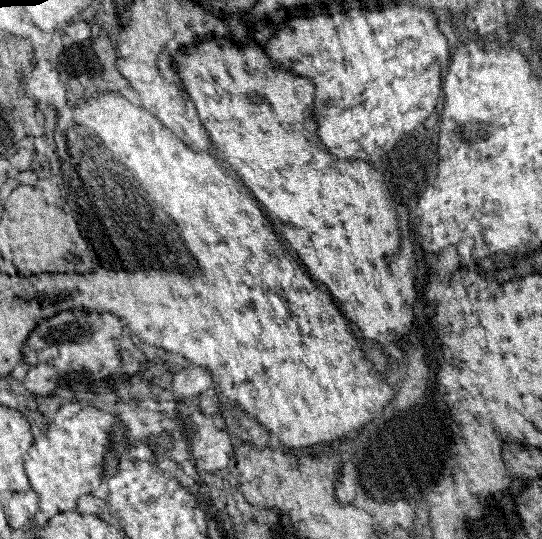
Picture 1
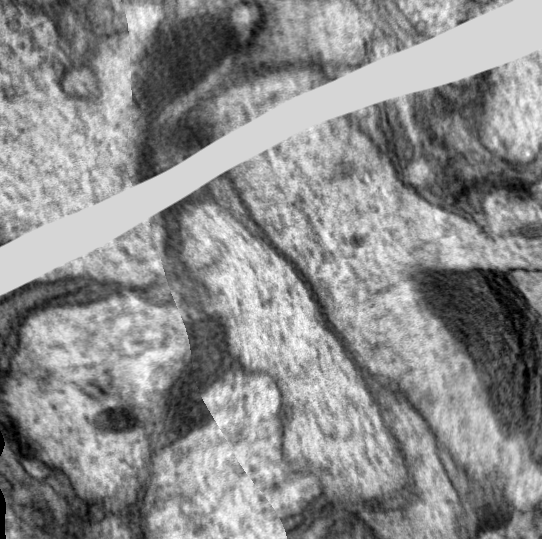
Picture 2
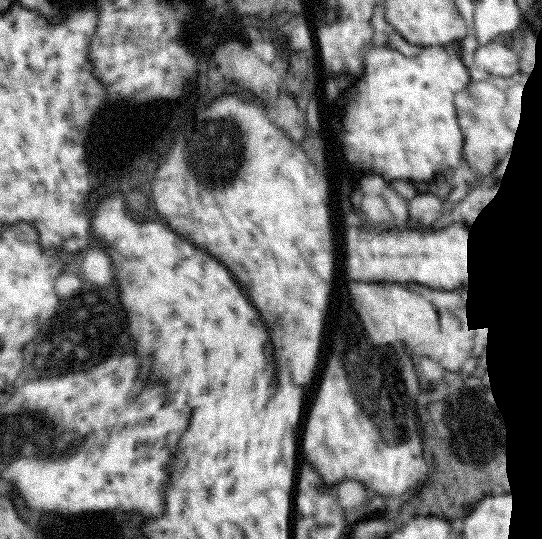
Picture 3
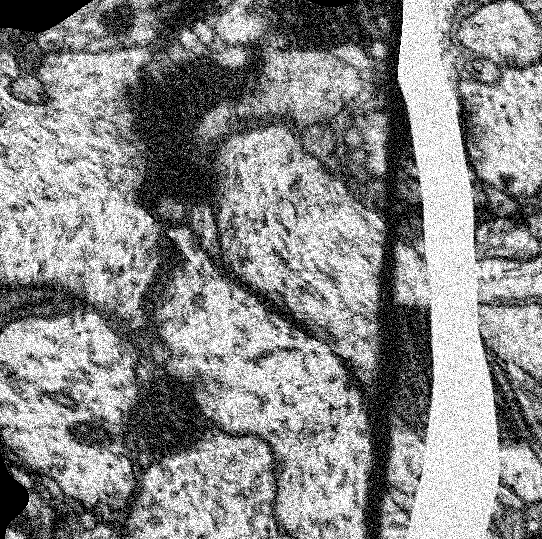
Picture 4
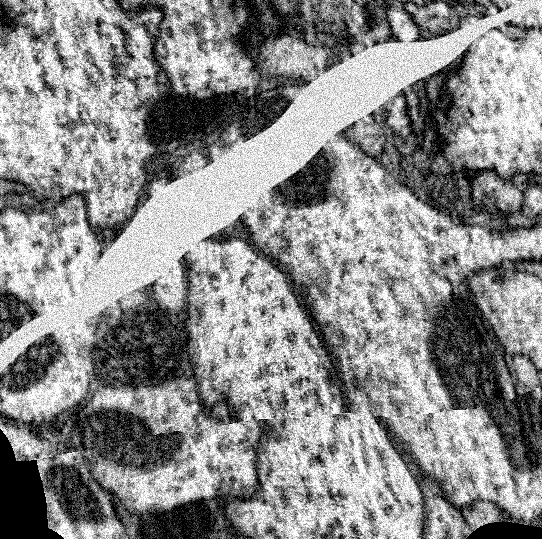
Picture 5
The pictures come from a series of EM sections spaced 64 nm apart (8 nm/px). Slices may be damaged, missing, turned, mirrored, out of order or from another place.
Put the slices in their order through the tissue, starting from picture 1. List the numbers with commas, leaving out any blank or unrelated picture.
1, 2, 4, 3, 5

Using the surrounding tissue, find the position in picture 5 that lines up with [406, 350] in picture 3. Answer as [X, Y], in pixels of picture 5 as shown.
[498, 348]

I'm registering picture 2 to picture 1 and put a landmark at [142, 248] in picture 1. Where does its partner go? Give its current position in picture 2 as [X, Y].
[461, 285]

